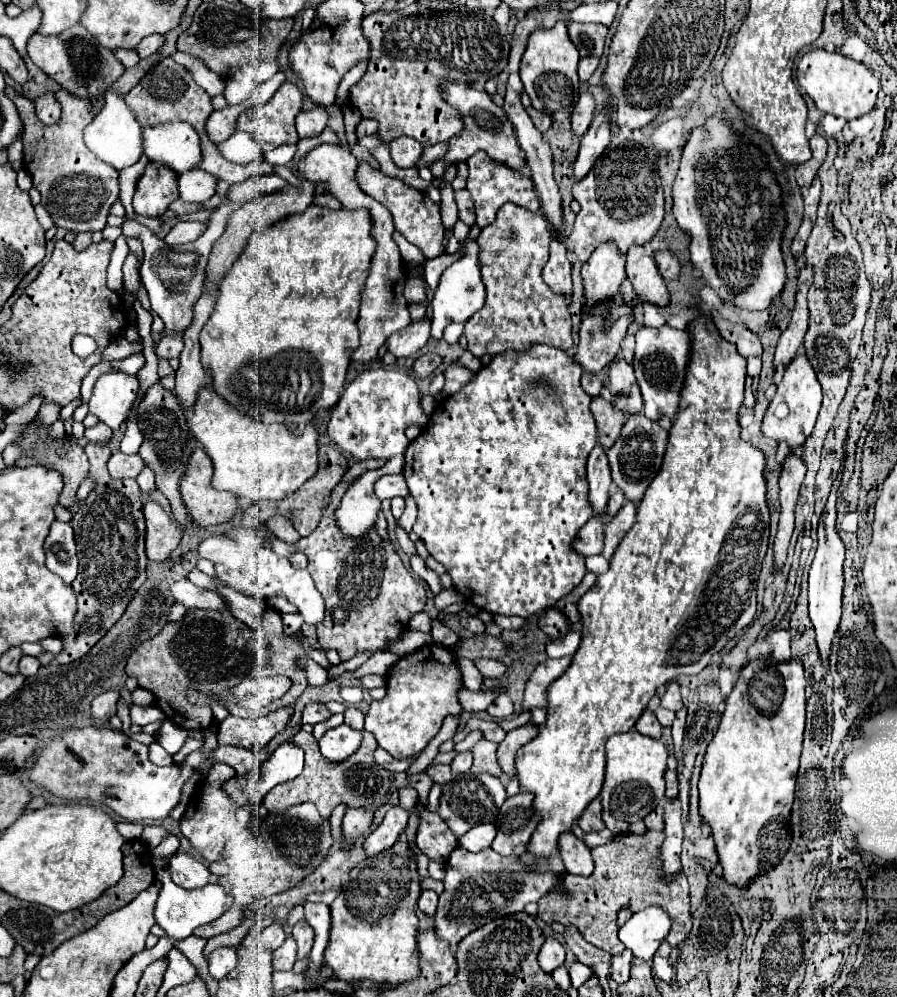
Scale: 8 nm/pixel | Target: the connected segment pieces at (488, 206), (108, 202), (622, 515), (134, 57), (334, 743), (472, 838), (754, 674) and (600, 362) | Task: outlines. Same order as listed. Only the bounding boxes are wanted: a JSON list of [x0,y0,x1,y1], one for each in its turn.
[[467,151,539,227],[5,87,119,233],[603,501,635,561],[115,49,141,67],[319,725,363,763],[459,823,497,853],[699,659,805,889],[573,297,633,373]]

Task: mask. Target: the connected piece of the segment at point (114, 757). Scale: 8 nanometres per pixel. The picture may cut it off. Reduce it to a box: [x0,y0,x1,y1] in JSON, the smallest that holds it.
[27,727,193,823]

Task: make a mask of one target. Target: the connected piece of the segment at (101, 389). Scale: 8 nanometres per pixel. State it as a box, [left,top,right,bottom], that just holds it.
[87,371,139,431]

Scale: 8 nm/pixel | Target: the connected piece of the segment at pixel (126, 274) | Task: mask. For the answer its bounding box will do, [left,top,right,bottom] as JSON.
[123,255,139,291]

